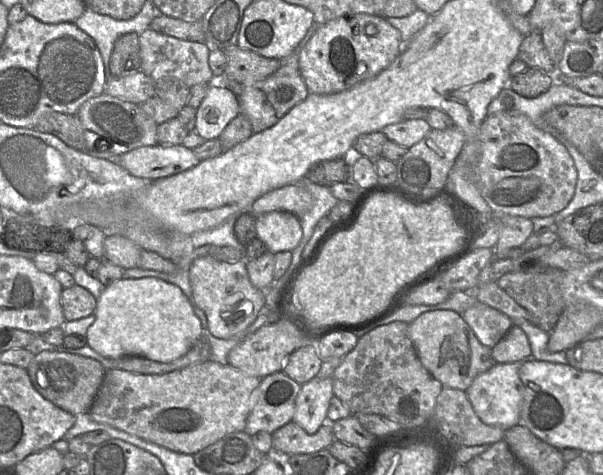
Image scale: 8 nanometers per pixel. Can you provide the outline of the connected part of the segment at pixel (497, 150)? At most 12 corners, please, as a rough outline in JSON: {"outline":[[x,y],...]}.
{"outline":[[516,111],[479,131],[477,187],[494,215],[562,211],[578,179]]}

